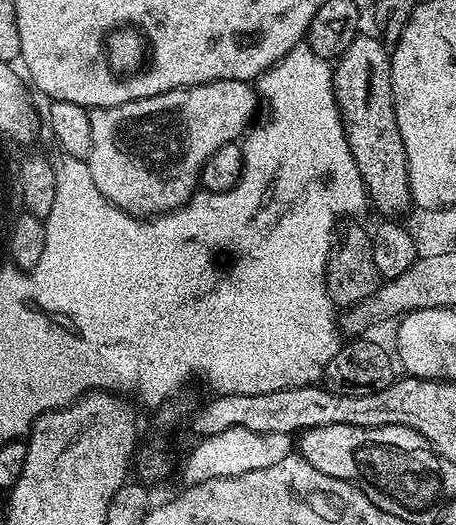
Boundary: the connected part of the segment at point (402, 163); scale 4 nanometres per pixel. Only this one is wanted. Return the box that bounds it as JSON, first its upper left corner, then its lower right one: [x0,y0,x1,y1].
[331,33,412,217]

